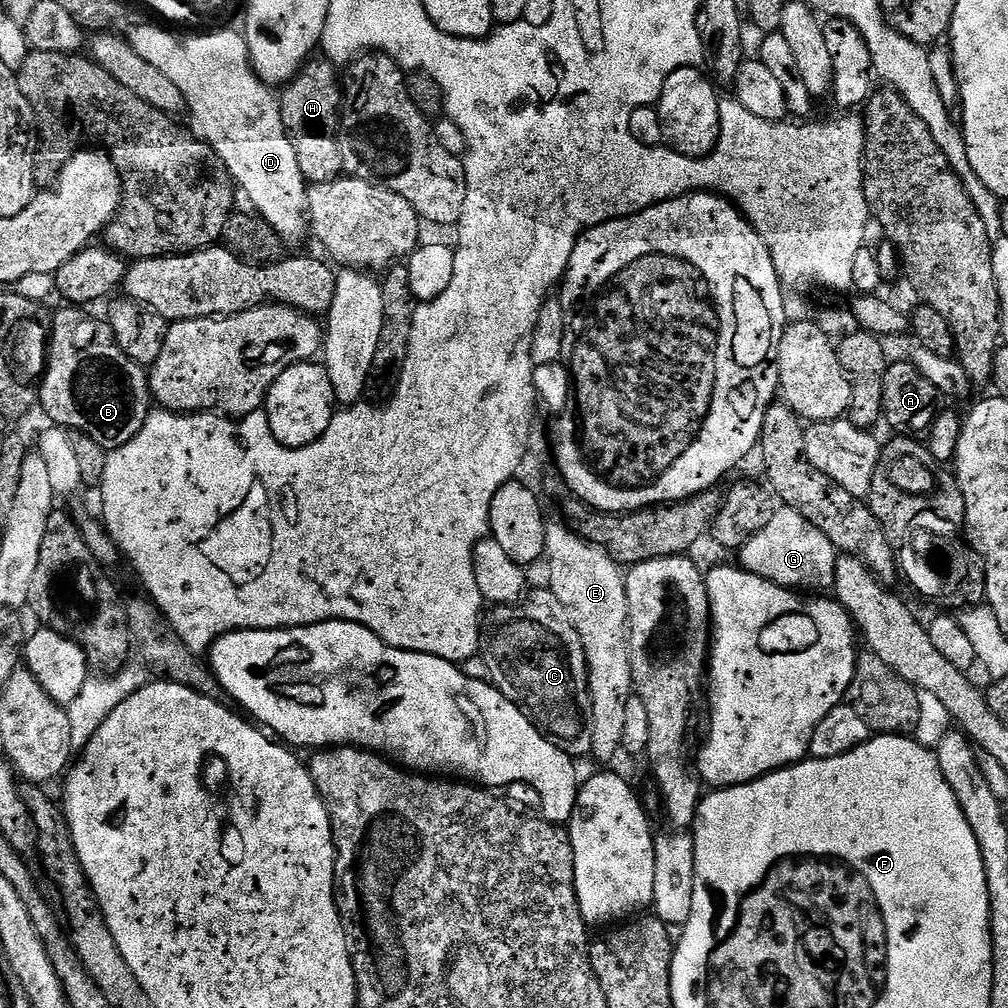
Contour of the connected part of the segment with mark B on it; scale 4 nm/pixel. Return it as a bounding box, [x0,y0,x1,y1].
[38,306,154,450]

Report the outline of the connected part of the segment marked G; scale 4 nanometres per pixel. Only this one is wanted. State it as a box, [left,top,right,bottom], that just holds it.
[738,507,837,594]

